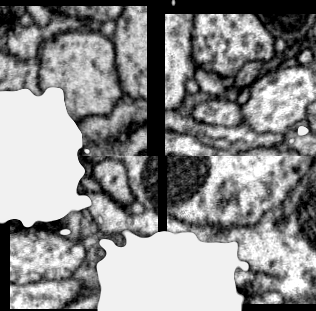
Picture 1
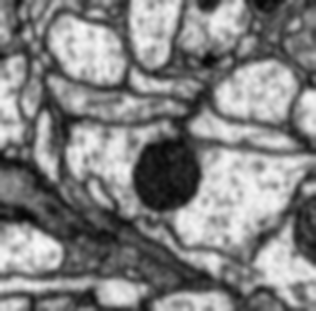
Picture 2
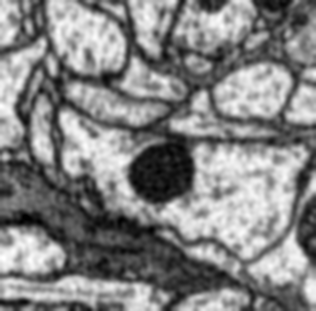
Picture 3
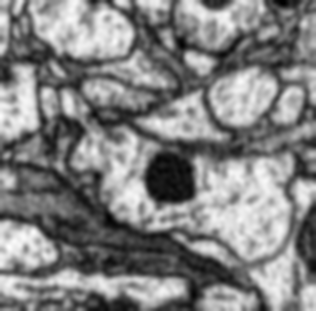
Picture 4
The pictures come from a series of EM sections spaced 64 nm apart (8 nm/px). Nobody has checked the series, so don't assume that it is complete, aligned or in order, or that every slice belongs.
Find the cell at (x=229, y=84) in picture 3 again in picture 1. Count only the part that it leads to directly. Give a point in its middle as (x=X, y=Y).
(x=281, y=98)

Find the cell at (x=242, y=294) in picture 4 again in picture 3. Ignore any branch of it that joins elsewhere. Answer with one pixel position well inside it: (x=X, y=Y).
(x=222, y=304)

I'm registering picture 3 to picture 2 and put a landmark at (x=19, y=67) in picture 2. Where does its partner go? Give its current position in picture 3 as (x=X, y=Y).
(x=21, y=68)

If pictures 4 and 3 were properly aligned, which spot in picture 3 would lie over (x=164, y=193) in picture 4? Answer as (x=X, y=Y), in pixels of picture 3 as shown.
(x=152, y=183)

